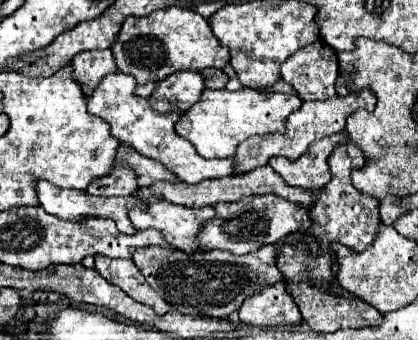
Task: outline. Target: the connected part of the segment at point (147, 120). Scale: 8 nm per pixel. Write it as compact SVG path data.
M124 73L108 75L94 89L92 97L88 99L88 113L104 119L110 125L112 135L118 141L132 145L144 157L160 161L166 169L170 169L184 183L200 183L204 179L234 175L234 159L232 157L228 157L228 159L204 159L204 157L200 157L196 153L196 149L192 147L192 143L188 143L186 139L182 139L174 131L176 119L180 119L182 115L178 111L172 111L166 115L154 111L150 107L148 99L134 95L134 87L136 87L136 81L132 79L132 75L124 75Z

